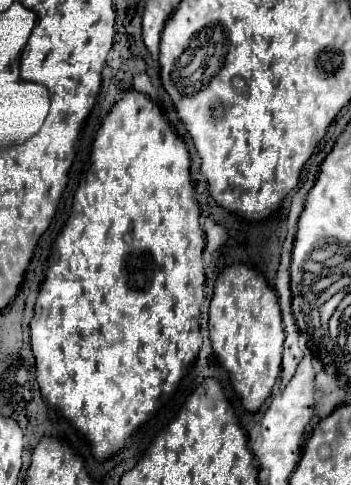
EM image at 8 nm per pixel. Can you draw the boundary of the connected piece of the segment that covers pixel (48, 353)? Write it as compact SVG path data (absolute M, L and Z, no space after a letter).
M128 90L122 100L114 104L110 114L104 118L96 140L92 144L92 158L90 158L90 172L86 178L86 184L78 188L72 204L72 214L62 230L62 234L56 238L56 248L52 250L48 258L48 272L46 280L40 288L34 318L30 322L30 342L32 352L36 358L36 382L40 386L40 392L44 400L62 412L64 418L68 418L90 442L92 454L96 460L104 462L118 454L128 438L148 420L148 416L156 410L160 400L164 396L170 396L188 366L196 360L200 346L202 346L202 334L200 334L200 304L204 300L204 232L200 228L200 208L194 198L194 186L190 182L190 154L186 150L186 144L178 138L178 134L170 128L166 118L162 116L160 108L146 98L144 94L138 94L136 90Z

